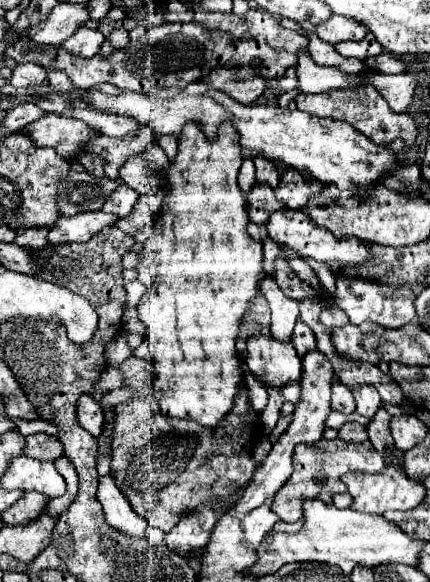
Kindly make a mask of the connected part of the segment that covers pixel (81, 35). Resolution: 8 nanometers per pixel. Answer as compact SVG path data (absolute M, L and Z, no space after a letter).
M79 28L71 38L65 38L61 44L63 50L67 50L73 56L81 58L93 58L99 52L99 46L103 44L103 34L99 30L89 30L89 28Z

